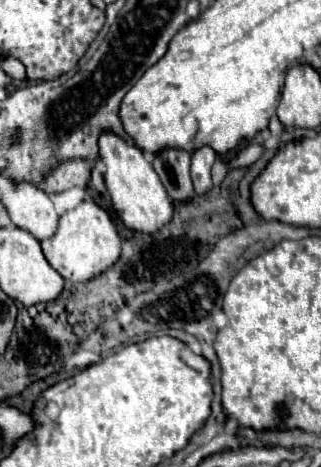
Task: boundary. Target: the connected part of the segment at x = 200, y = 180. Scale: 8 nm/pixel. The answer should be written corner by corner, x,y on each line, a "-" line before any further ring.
203,146
197,152
193,152
191,156
191,178
193,178
193,186
195,186
195,194
207,194
213,186
211,182
211,166
215,162
217,154
209,148

